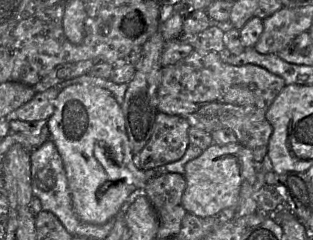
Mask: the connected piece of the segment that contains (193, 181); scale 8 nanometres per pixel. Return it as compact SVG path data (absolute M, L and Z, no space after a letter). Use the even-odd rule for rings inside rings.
M238 142L225 145L213 143L200 156L186 163L184 176L186 188L182 204L187 212L205 218L215 216L238 202L243 182L255 182L256 163L253 152Z

